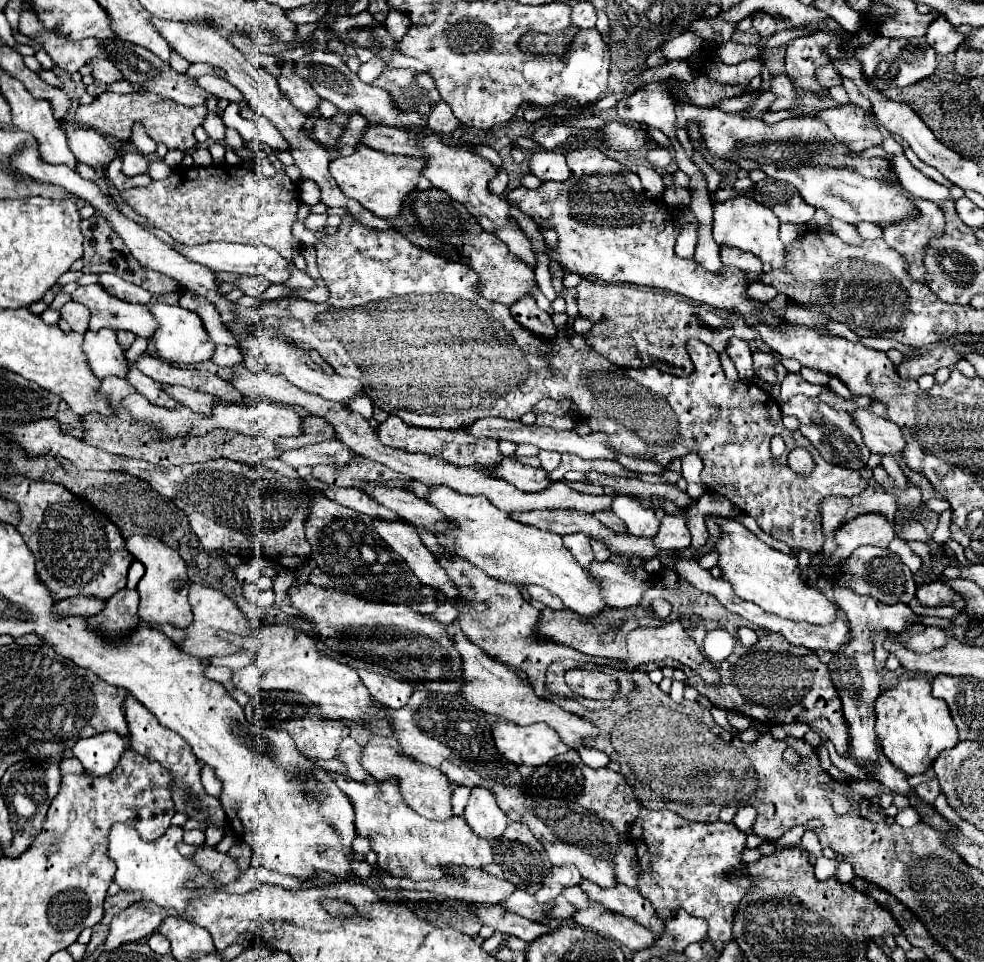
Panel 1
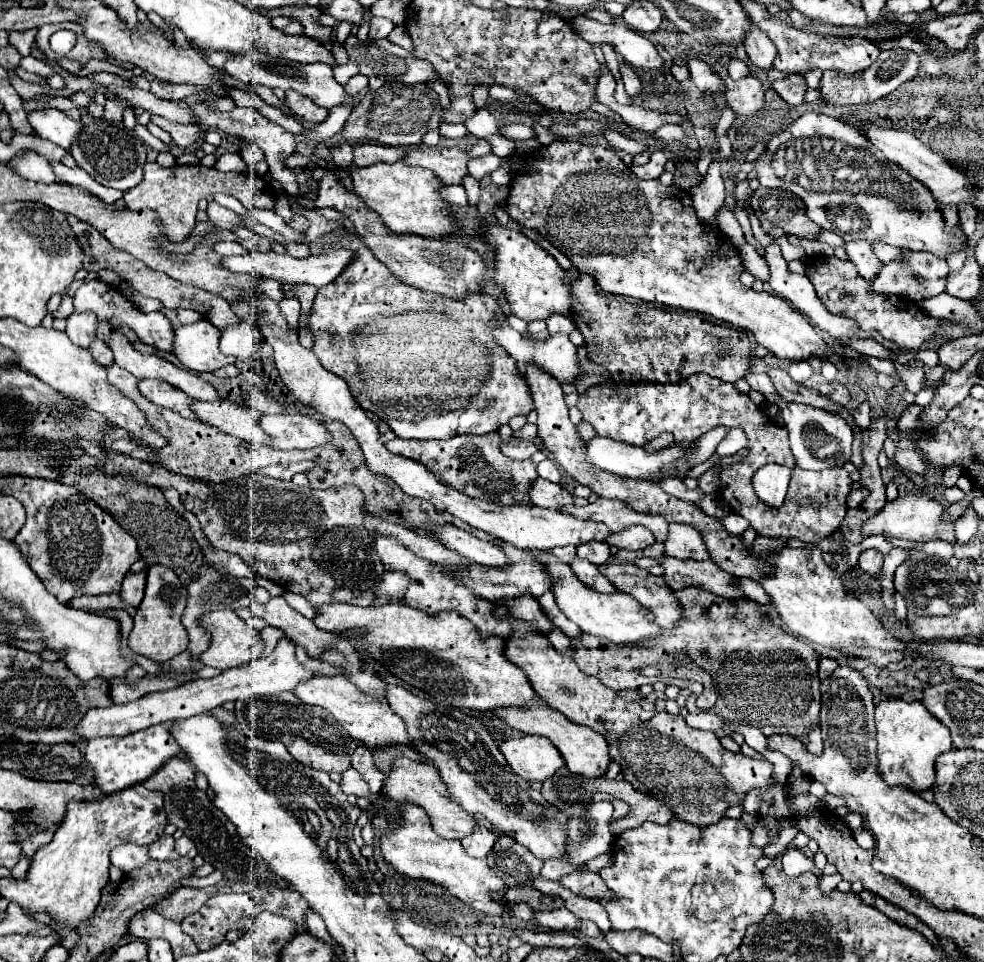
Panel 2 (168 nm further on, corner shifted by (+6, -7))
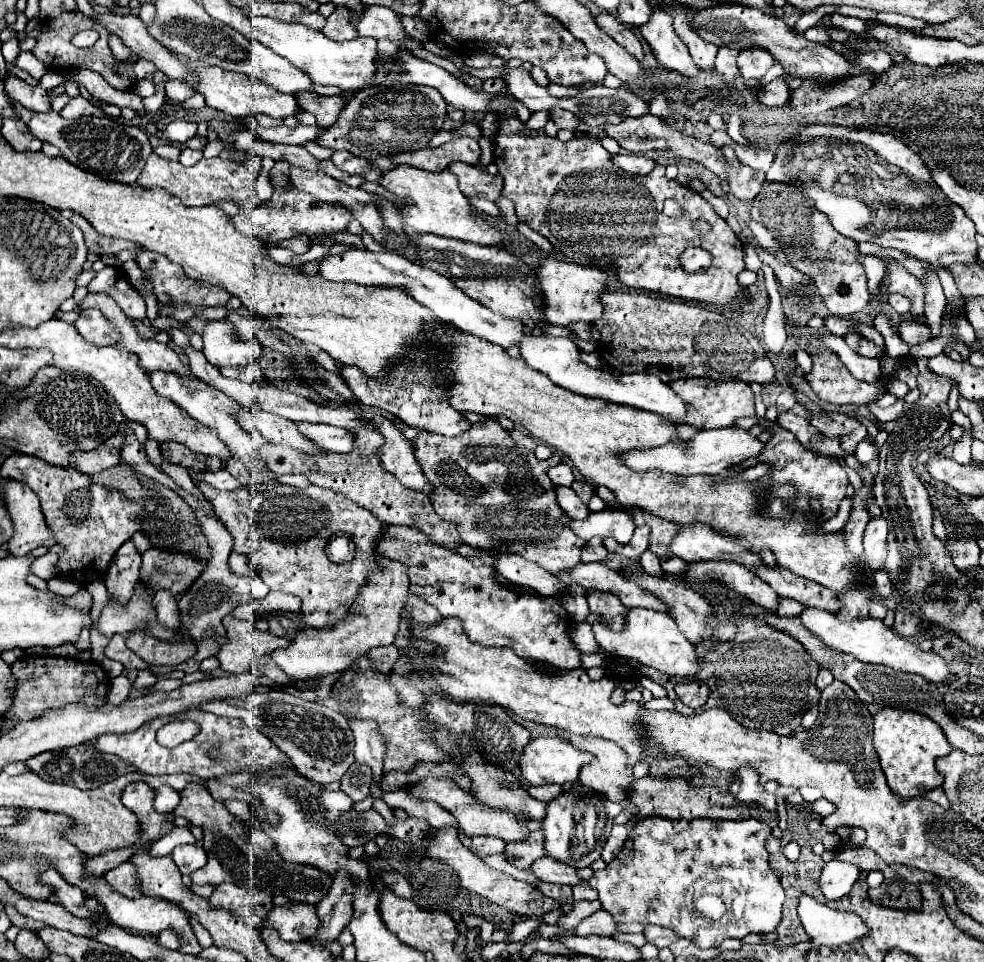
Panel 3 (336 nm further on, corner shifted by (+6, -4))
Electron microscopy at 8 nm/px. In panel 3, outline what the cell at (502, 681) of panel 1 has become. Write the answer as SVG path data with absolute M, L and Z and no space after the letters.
M557 729L557 737L569 741L575 749L581 749L581 751L589 751L595 755L595 761L591 765L583 765L581 771L579 771L579 783L601 793L603 797L609 797L609 801L615 801L615 803L621 803L625 797L625 793L629 791L629 785L633 783L633 767L629 765L627 761L627 753L613 741L609 739L603 739L603 737L589 737L589 735L579 735L575 737L573 733L569 731L563 731L563 729Z

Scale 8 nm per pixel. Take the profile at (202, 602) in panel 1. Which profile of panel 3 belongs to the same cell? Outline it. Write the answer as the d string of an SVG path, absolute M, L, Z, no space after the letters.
M225 615L225 617L223 617L223 627L227 629L227 645L223 645L223 647L219 649L217 659L219 659L221 669L223 669L225 673L243 673L245 669L261 669L261 671L265 673L265 677L273 679L277 685L285 685L285 683L293 681L293 679L285 677L285 673L281 673L281 669L277 669L277 665L269 665L269 663L263 665L263 663L261 663L261 657L263 657L265 653L269 653L269 651L273 651L273 649L277 649L277 647L289 645L289 639L277 637L277 635L273 635L273 633L269 633L269 631L259 631L259 629L255 629L253 623L243 621L243 619L235 619L233 615Z

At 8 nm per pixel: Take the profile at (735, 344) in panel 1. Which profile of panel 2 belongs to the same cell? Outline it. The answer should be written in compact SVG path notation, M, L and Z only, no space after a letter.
M767 374L747 376L747 382L753 386L753 390L761 392L769 404L779 406L781 416L785 420L785 428L789 430L791 450L793 450L793 456L795 456L795 462L799 468L803 468L803 470L825 470L825 468L843 466L849 460L853 432L841 416L837 416L833 412L819 410L819 408L805 406L805 404L795 404L795 402L783 400Z

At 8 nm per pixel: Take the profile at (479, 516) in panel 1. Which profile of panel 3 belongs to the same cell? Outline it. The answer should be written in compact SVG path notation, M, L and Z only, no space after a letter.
M625 609L625 629L621 633L615 633L607 627L605 617L599 613L589 613L585 617L585 623L589 623L593 627L595 639L597 643L615 657L625 657L625 659L633 659L639 661L647 667L653 667L661 673L667 675L681 675L681 677L693 677L699 669L697 665L697 657L695 657L695 645L689 643L683 633L677 629L675 621L671 615L663 613L663 611L653 611L653 609Z

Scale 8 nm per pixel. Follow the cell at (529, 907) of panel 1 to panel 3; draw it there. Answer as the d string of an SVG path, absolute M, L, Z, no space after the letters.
M603 909L589 915L587 919L583 919L571 933L575 935L615 935L617 933L617 923L613 921L613 917L609 917L609 913L605 913Z

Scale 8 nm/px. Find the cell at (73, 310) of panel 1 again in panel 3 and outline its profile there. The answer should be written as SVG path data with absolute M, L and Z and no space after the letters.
M81 309L79 319L75 321L75 329L91 345L107 347L115 345L117 341L117 331L109 325L109 321L105 321L99 309Z

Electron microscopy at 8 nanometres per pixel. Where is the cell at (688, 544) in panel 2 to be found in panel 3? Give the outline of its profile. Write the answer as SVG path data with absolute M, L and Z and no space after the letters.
M691 523L681 525L679 533L673 537L669 557L679 557L685 561L709 561L709 559L723 559L723 561L737 561L751 572L762 563L761 555L743 549L731 537L713 531L709 525Z

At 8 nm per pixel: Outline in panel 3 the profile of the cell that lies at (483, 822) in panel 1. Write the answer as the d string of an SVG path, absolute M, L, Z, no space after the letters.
M473 837L471 839L471 851L477 857L495 855L495 853L501 853L503 849L505 849L505 841L497 839L497 837Z

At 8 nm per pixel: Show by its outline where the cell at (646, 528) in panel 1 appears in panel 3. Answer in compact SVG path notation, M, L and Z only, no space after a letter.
M647 525L637 527L631 541L625 543L625 545L621 545L613 539L605 539L605 547L607 547L607 551L623 555L623 557L639 557L649 547L649 527Z

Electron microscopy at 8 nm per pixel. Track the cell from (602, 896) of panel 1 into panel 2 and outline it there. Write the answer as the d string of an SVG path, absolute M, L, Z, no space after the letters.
M589 870L585 872L573 872L573 874L567 874L559 880L565 888L573 890L575 894L581 894L581 896L589 896L589 898L611 898L613 892L609 892L607 884L601 880L599 874L593 874Z

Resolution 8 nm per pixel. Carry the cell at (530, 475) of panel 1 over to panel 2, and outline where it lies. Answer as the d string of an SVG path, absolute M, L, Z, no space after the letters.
M537 478L533 482L529 496L531 496L531 500L533 500L535 506L549 508L549 510L561 510L563 506L575 504L573 494L565 486L553 484L553 482L541 480L541 478Z

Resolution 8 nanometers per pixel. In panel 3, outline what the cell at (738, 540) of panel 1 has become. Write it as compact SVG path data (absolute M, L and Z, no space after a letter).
M805 607L803 613L799 615L799 619L805 625L805 629L809 629L815 637L819 637L825 645L829 645L835 651L849 653L849 655L857 657L859 661L885 665L885 667L891 667L897 671L917 673L917 675L923 675L927 681L943 681L949 675L947 663L939 655L935 655L931 651L929 653L921 651L915 643L897 635L897 631L887 627L881 619L865 617L865 619L843 621L843 619L839 619L837 613L831 613L825 609L815 609L815 607Z

